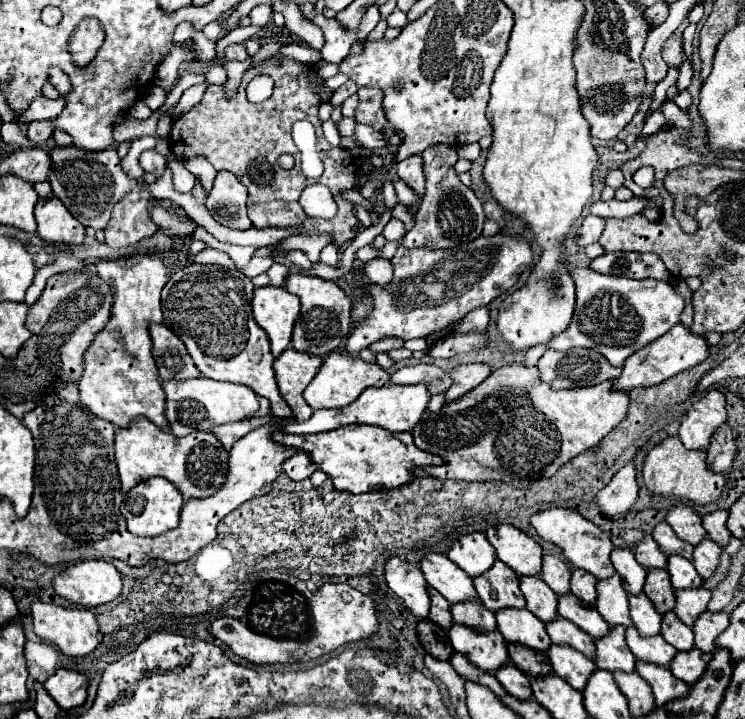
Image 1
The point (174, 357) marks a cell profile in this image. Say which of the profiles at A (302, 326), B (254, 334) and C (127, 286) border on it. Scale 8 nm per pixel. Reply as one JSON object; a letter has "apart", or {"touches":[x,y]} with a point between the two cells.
{"A":"apart","B":{"touches":[184,346]},"C":{"touches":[152,349]}}

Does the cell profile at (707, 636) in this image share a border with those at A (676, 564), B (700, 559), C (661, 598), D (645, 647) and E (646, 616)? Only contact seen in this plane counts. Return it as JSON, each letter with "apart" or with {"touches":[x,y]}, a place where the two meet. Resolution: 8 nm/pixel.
{"A":"apart","B":"apart","C":"apart","D":"apart","E":"apart"}

